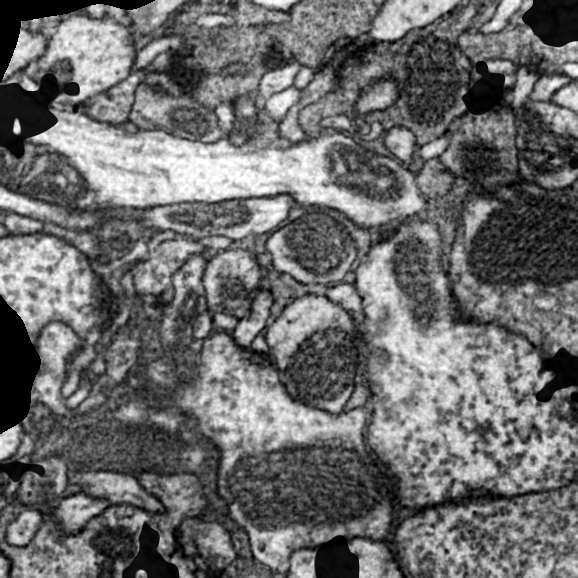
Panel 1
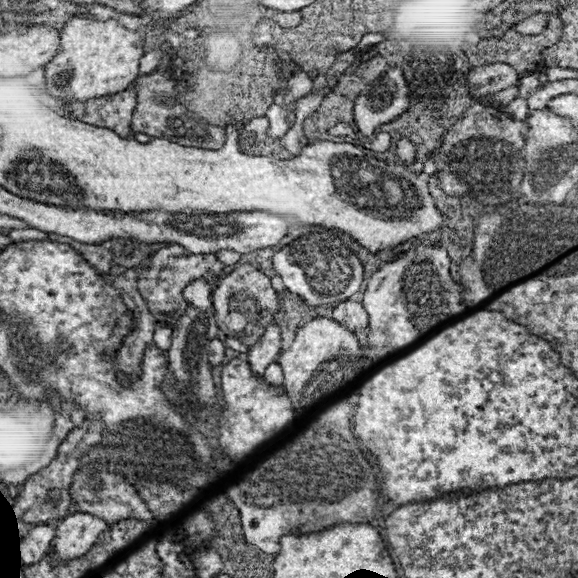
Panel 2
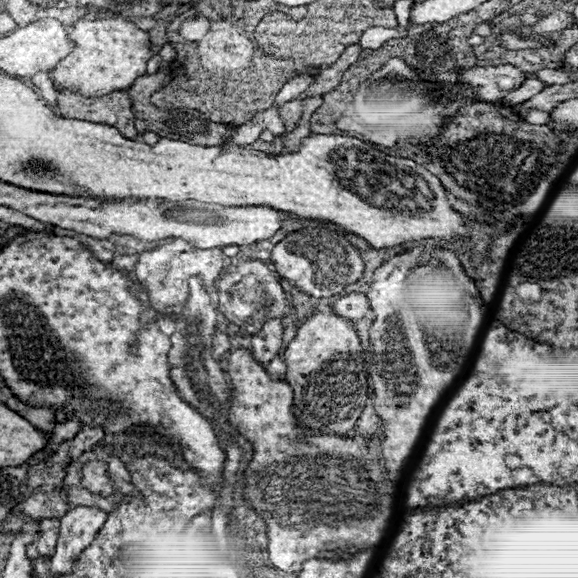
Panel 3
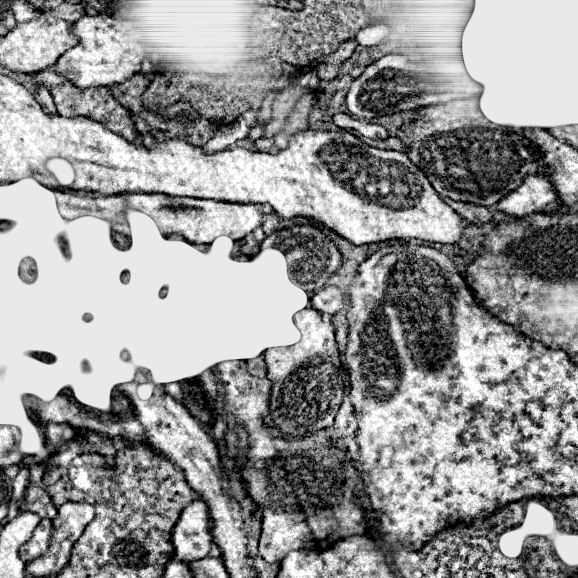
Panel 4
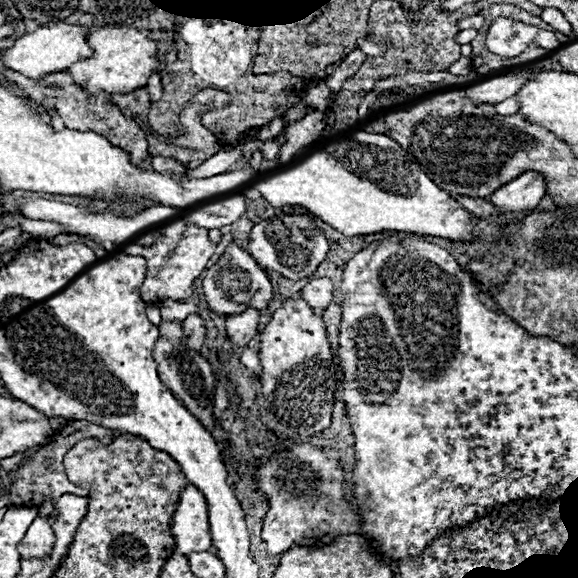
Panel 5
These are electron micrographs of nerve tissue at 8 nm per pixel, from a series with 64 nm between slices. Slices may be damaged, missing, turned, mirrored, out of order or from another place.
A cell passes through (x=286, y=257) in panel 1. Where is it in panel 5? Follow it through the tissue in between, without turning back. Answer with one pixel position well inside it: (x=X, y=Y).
(x=292, y=244)

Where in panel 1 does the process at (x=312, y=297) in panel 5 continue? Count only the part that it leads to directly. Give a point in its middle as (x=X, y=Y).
(x=345, y=295)

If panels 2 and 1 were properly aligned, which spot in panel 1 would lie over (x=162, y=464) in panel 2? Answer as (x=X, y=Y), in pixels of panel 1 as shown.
(x=151, y=446)

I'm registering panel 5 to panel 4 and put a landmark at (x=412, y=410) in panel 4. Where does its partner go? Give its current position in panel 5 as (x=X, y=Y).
(x=410, y=406)

